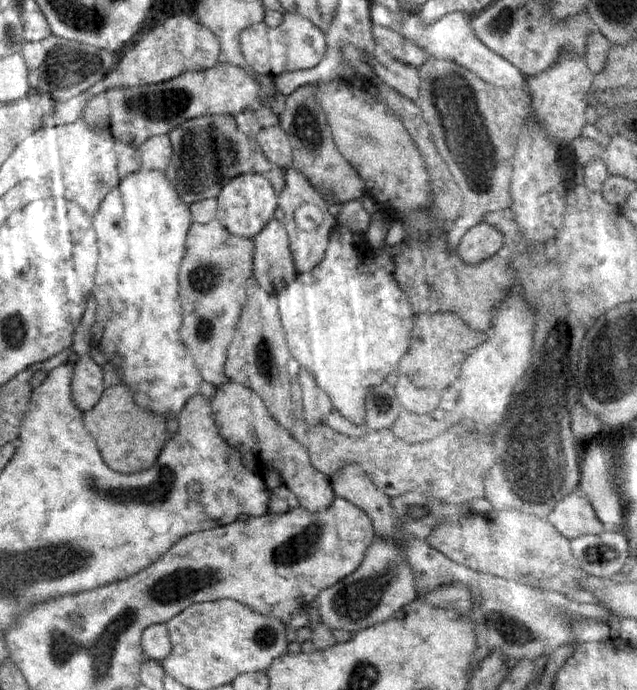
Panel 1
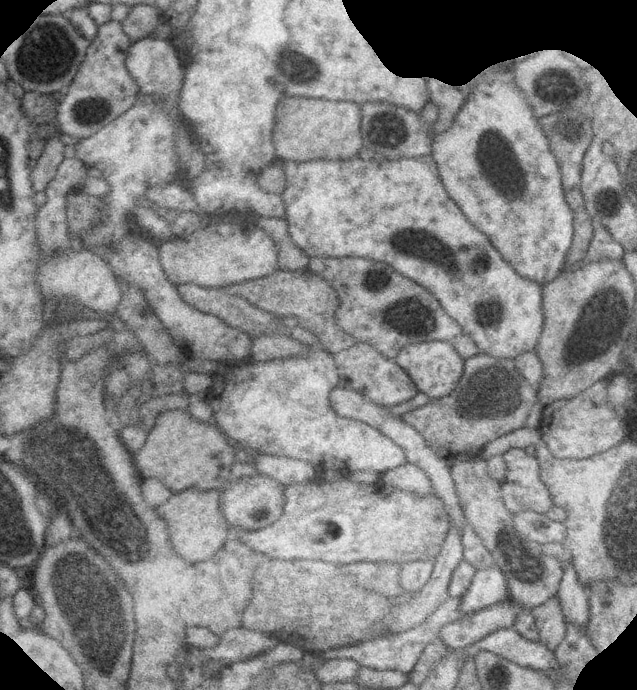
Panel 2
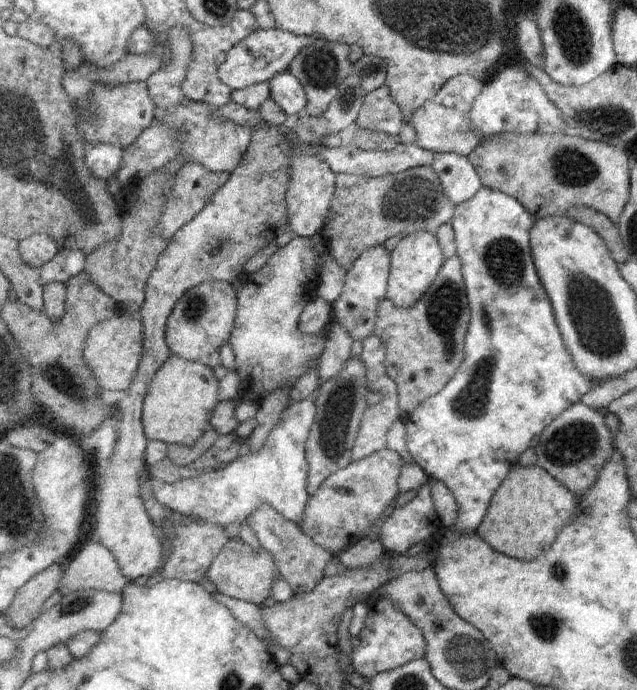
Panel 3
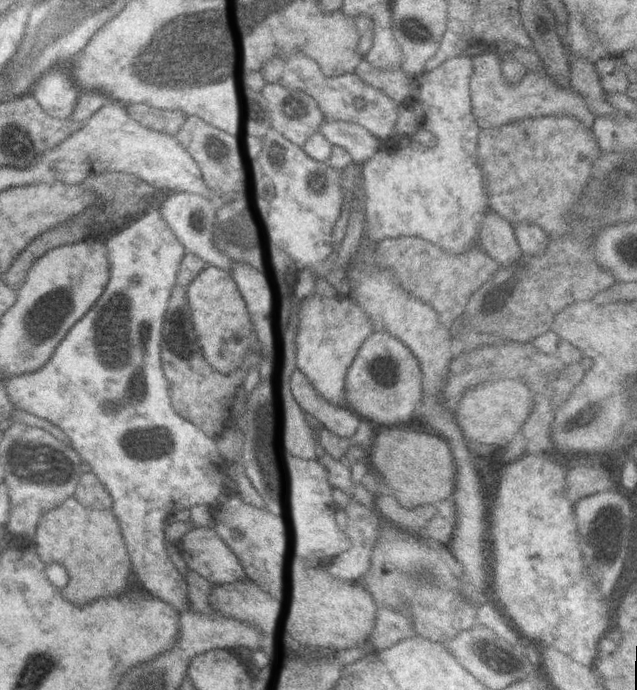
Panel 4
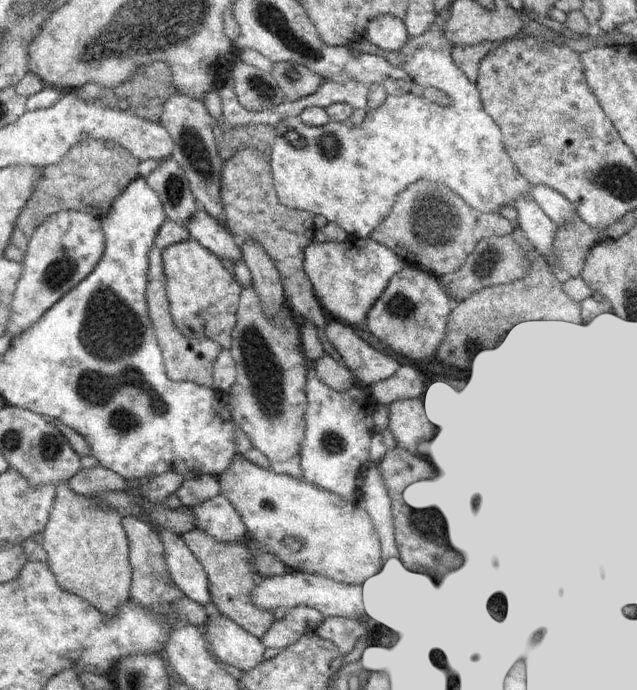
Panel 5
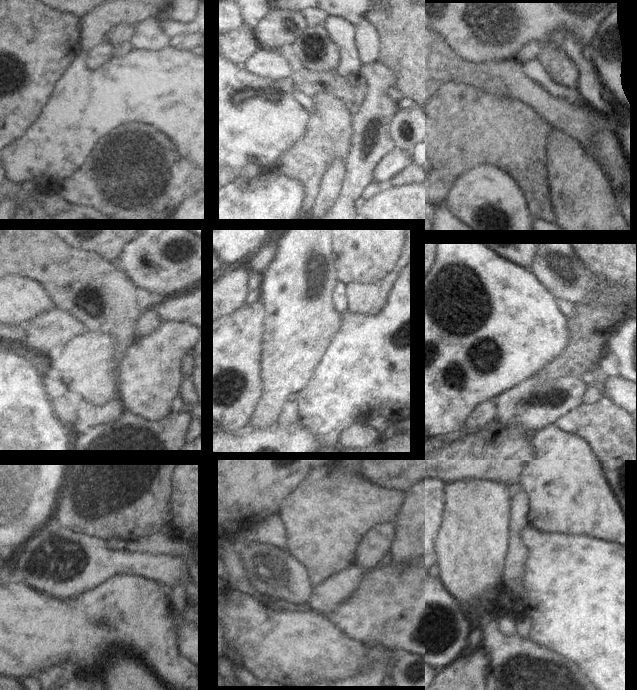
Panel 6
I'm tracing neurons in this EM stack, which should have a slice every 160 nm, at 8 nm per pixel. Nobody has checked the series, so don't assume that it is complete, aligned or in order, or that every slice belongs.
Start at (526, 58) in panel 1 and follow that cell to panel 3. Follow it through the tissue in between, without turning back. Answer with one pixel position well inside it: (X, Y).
(257, 58)

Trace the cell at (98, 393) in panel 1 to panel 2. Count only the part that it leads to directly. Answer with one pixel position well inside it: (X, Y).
(393, 133)

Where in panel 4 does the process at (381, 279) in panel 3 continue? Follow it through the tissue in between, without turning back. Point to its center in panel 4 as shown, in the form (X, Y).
(257, 292)

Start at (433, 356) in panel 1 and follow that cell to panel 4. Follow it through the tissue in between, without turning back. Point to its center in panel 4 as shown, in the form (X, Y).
(415, 467)

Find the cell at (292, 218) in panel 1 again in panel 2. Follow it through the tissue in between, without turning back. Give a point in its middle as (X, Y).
(345, 403)

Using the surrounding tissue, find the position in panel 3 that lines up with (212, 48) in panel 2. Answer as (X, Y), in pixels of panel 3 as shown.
(523, 634)

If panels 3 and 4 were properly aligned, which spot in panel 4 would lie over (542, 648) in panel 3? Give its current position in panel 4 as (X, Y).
(61, 675)

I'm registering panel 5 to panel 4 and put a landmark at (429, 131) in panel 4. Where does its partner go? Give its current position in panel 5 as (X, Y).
(418, 84)

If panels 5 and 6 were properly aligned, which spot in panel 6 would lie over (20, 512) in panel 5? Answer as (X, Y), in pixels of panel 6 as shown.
(537, 460)

